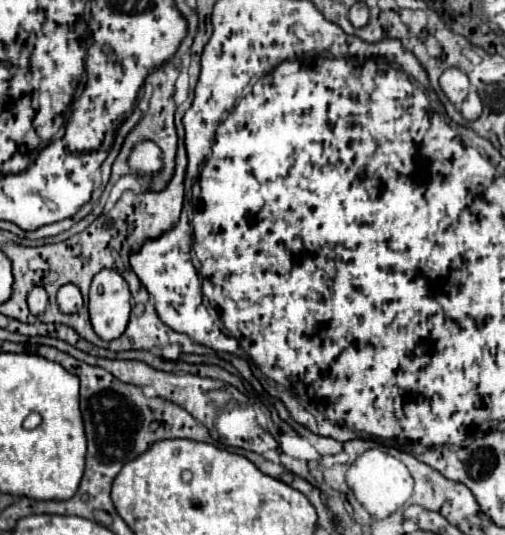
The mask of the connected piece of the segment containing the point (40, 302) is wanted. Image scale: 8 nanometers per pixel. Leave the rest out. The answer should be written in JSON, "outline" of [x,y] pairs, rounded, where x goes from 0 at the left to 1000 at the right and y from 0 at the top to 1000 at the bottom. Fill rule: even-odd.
{"outline":[[[67,535],[67,538],[59,542],[59,550],[55,550],[59,583],[63,583],[67,591],[75,591],[75,587],[87,583],[91,568],[95,568],[95,550],[91,550],[91,542],[87,542],[83,535]]]}

